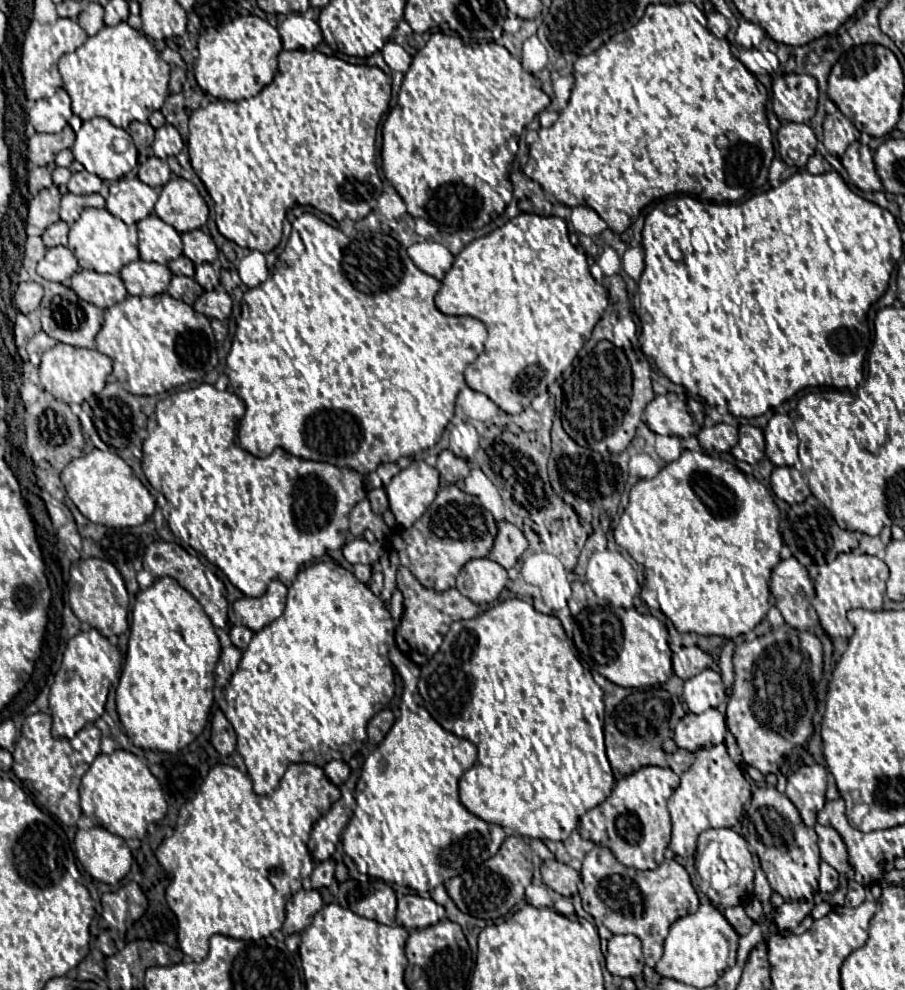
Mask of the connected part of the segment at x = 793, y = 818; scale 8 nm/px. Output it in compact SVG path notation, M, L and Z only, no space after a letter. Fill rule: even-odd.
M758 787L752 793L752 805L748 815L752 817L752 809L758 809L762 815L762 827L766 829L766 837L762 837L768 851L760 857L760 865L768 877L770 887L780 893L786 901L794 899L808 899L812 901L818 893L818 875L820 875L820 853L818 853L818 837L816 833L806 827L800 819L798 809L792 801L778 793L774 787ZM766 789L766 791L764 791ZM764 791L764 793L762 793Z

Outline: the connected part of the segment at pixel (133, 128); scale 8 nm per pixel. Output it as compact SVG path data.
M134 121L129 127L129 134L137 149L144 153L154 140L155 129L149 123Z

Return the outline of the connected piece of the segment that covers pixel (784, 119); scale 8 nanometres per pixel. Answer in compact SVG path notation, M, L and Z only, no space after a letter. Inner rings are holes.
M778 75L772 83L773 111L780 123L808 123L818 105L818 85L812 75Z

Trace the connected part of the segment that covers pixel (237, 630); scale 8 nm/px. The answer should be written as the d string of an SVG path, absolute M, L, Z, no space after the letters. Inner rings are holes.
M236 625L236 627L230 629L230 639L232 639L234 647L238 647L240 651L244 651L244 649L248 647L252 635L254 635L254 633L252 633L248 627L244 627L244 625Z

